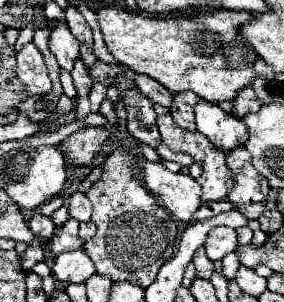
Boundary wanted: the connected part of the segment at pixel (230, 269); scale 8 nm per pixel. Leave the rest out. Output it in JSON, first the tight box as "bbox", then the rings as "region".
{"bbox":[222,251,241,279],"region":[[[235,251],[227,254],[222,260],[222,265],[223,275],[225,275],[227,279],[233,279],[235,273],[237,273],[237,269],[239,269],[239,265],[241,265],[238,254]]]}

